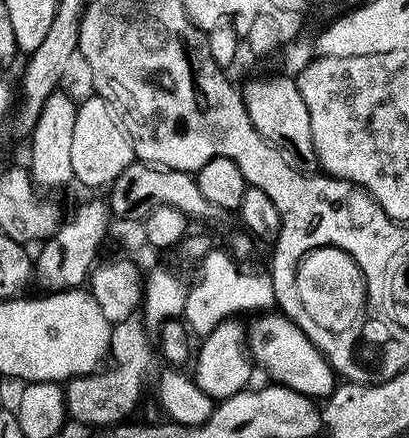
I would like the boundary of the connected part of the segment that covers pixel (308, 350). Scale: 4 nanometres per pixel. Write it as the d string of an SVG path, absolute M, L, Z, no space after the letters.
M269 311L252 319L254 321L247 325L247 350L256 368L266 369L273 376L270 378L276 384L308 394L310 392L309 361L317 361L318 367L325 371L329 369L329 360L321 356L315 343L311 343L311 339L305 334L305 329L295 327L295 323L291 323L280 312Z

